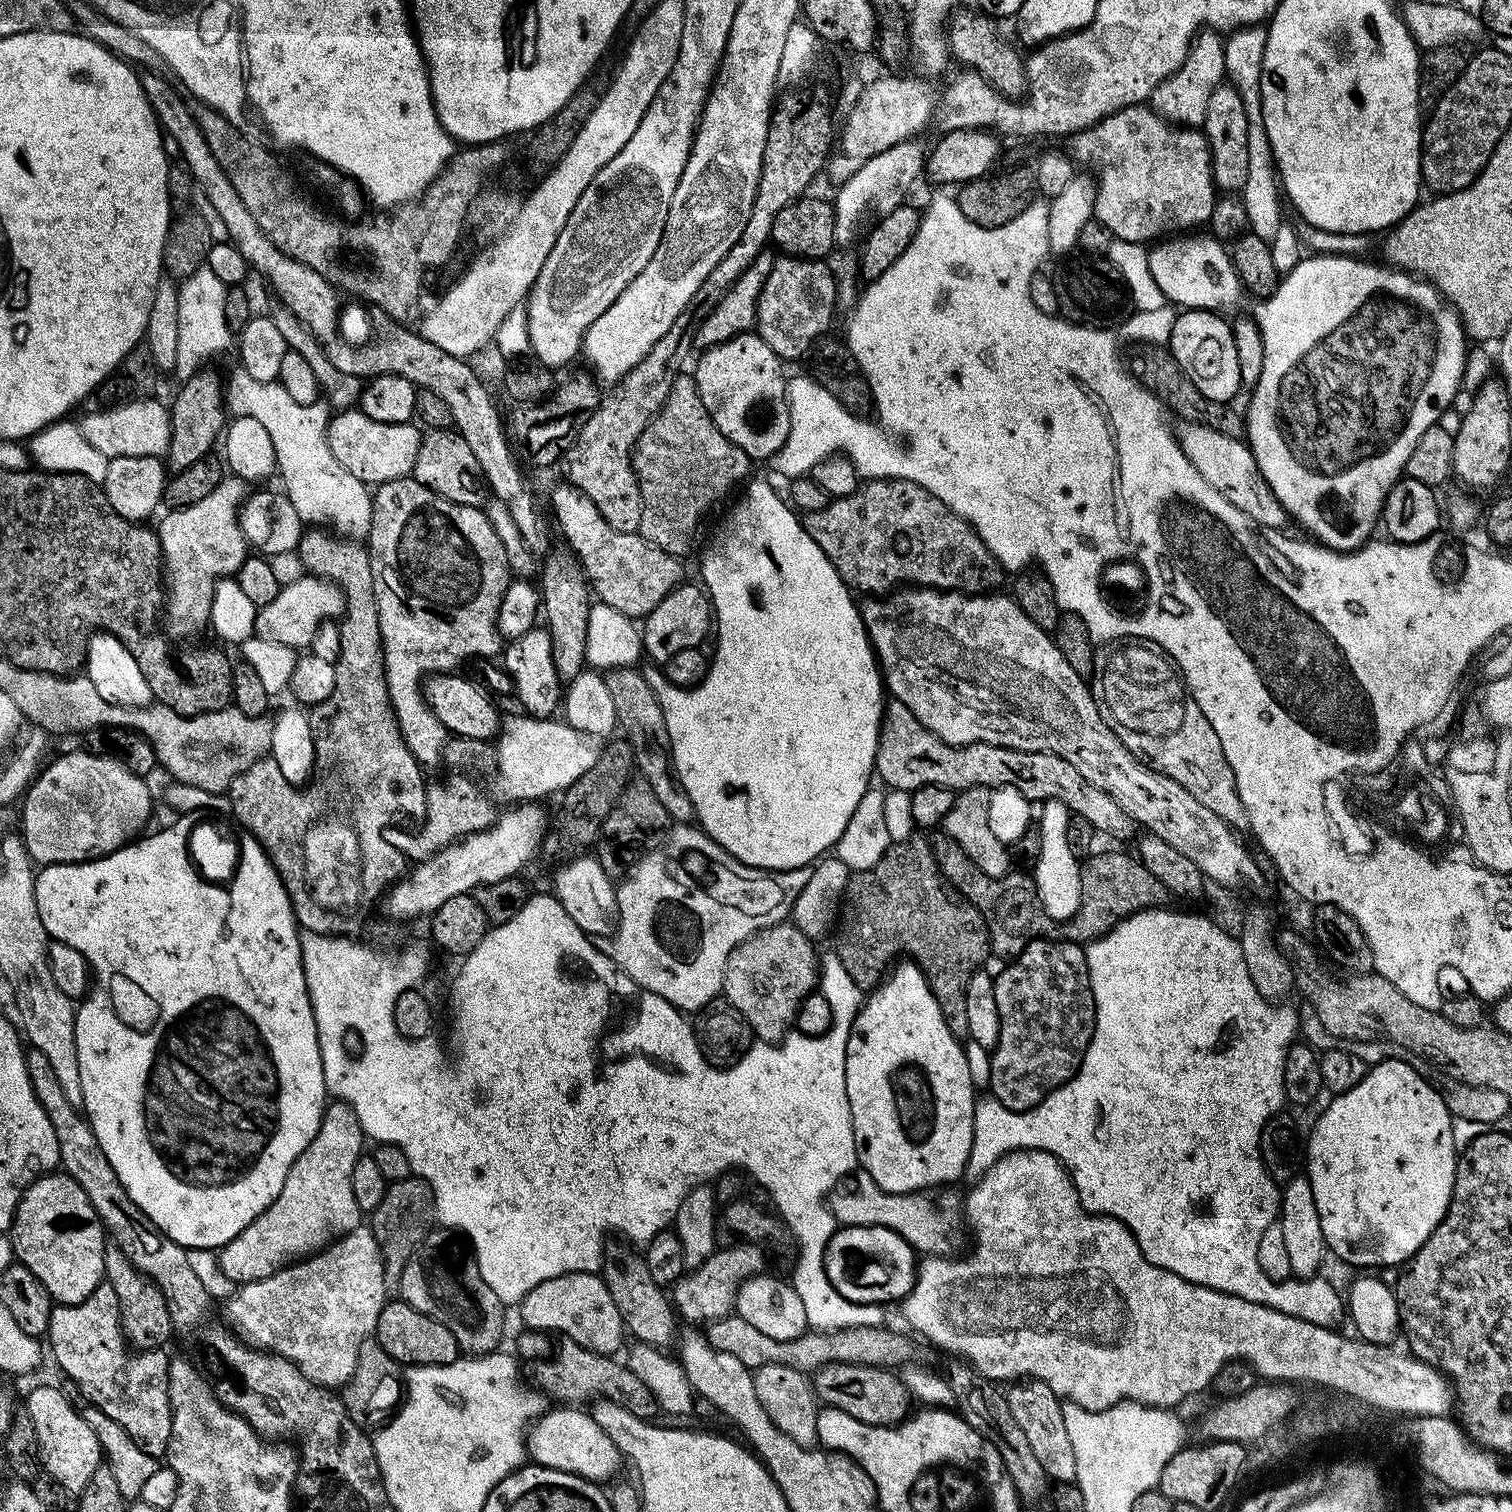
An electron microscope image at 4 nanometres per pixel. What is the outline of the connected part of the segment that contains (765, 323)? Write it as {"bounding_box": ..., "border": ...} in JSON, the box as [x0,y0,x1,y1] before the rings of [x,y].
{"bounding_box":[756,254,838,361],"border":[[[784,254],[776,259],[770,274],[766,278],[766,286],[762,286],[762,294],[758,294],[758,310],[756,311],[756,335],[774,350],[781,361],[800,360],[813,351],[814,345],[825,335],[824,332],[832,324],[832,315],[838,309],[838,276],[824,265],[820,258],[809,258],[799,254]]]}

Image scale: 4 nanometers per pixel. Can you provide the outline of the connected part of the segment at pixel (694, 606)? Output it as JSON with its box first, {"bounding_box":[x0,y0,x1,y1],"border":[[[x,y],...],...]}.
{"bounding_box":[643,582,714,666],"border":[[[681,582],[675,590],[666,594],[666,598],[662,598],[662,602],[658,602],[658,606],[654,606],[654,610],[650,610],[648,616],[643,617],[643,655],[649,656],[656,666],[664,665],[682,650],[696,648],[713,627],[714,613],[707,591],[699,583],[688,583]]]}

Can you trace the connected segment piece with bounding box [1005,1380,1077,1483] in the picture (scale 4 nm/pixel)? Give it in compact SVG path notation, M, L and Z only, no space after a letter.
M1023 1380L1013 1383L1006 1396L1006 1410L1011 1414L1023 1434L1029 1439L1034 1455L1049 1479L1059 1483L1073 1483L1077 1476L1074 1446L1066 1429L1063 1403L1045 1383L1040 1380Z

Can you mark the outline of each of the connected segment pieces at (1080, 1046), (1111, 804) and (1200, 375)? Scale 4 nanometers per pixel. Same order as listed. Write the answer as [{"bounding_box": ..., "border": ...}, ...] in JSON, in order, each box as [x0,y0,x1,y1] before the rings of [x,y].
[{"bounding_box":[988,938,1096,1112],"border":[[[1032,938],[1015,956],[1013,964],[1006,965],[994,976],[994,1002],[998,1002],[1000,1037],[990,1052],[988,1088],[991,1099],[1008,1108],[1009,1112],[1028,1112],[1076,1075],[1096,1029],[1096,1003],[1088,973],[1088,953],[1081,945],[1067,938]]]},{"bounding_box":[874,698,1134,840],"border":[[[895,698],[885,703],[884,713],[880,719],[880,741],[876,751],[874,772],[877,777],[881,776],[885,780],[883,783],[889,789],[909,794],[927,784],[946,786],[953,790],[974,786],[991,789],[1014,786],[1014,790],[1018,790],[1018,794],[1022,794],[1030,802],[1061,800],[1068,807],[1069,813],[1086,818],[1086,822],[1090,822],[1090,826],[1094,826],[1097,833],[1104,835],[1105,832],[1116,840],[1126,839],[1131,834],[1132,828],[1134,829],[1134,821],[1130,818],[1130,814],[1126,814],[1126,810],[1122,810],[1122,806],[1118,806],[1118,802],[1114,802],[1110,794],[1086,782],[1086,778],[1082,778],[1082,774],[1078,774],[1078,770],[1074,770],[1074,766],[1070,766],[1066,758],[1049,752],[1027,752],[1017,748],[1003,748],[997,744],[947,744],[942,742],[942,738],[938,738],[938,734],[926,730],[926,726],[922,726],[922,722],[914,718],[914,714],[910,714],[910,706]]]},{"bounding_box":[1170,310,1240,402],"border":[[[1184,310],[1177,315],[1174,322],[1174,330],[1170,341],[1172,357],[1182,366],[1182,370],[1206,394],[1208,400],[1219,400],[1221,402],[1232,402],[1236,391],[1240,388],[1240,352],[1236,349],[1236,336],[1232,328],[1227,324],[1223,315],[1203,310]]]}]

